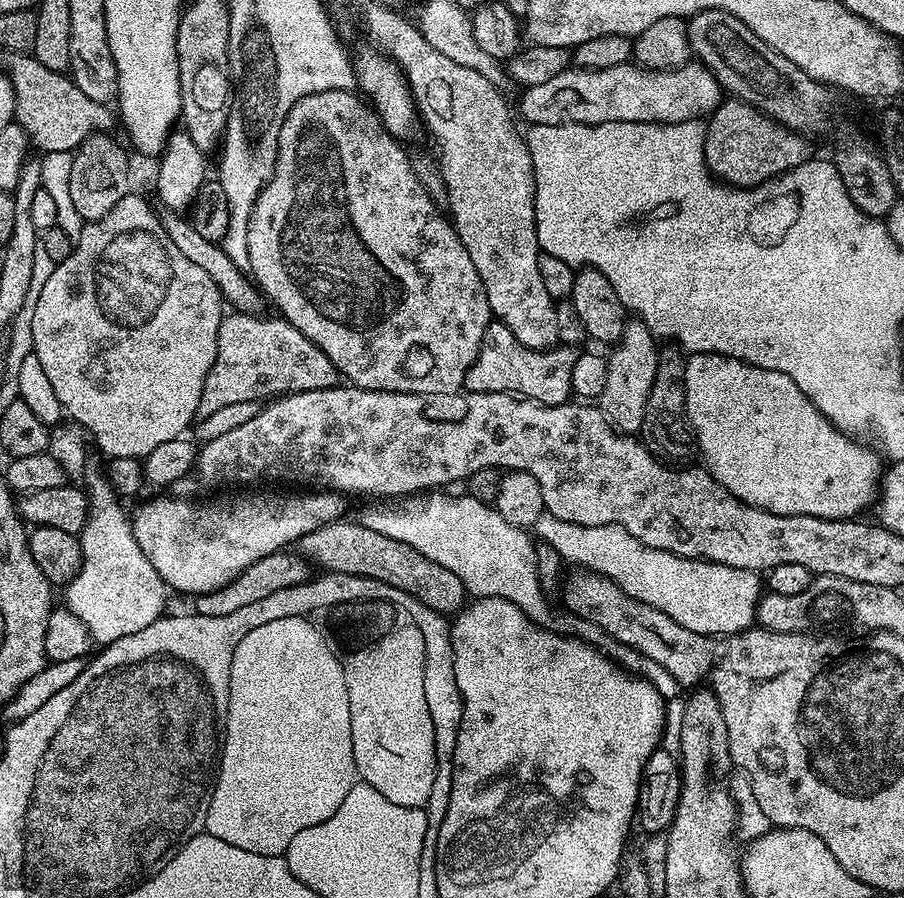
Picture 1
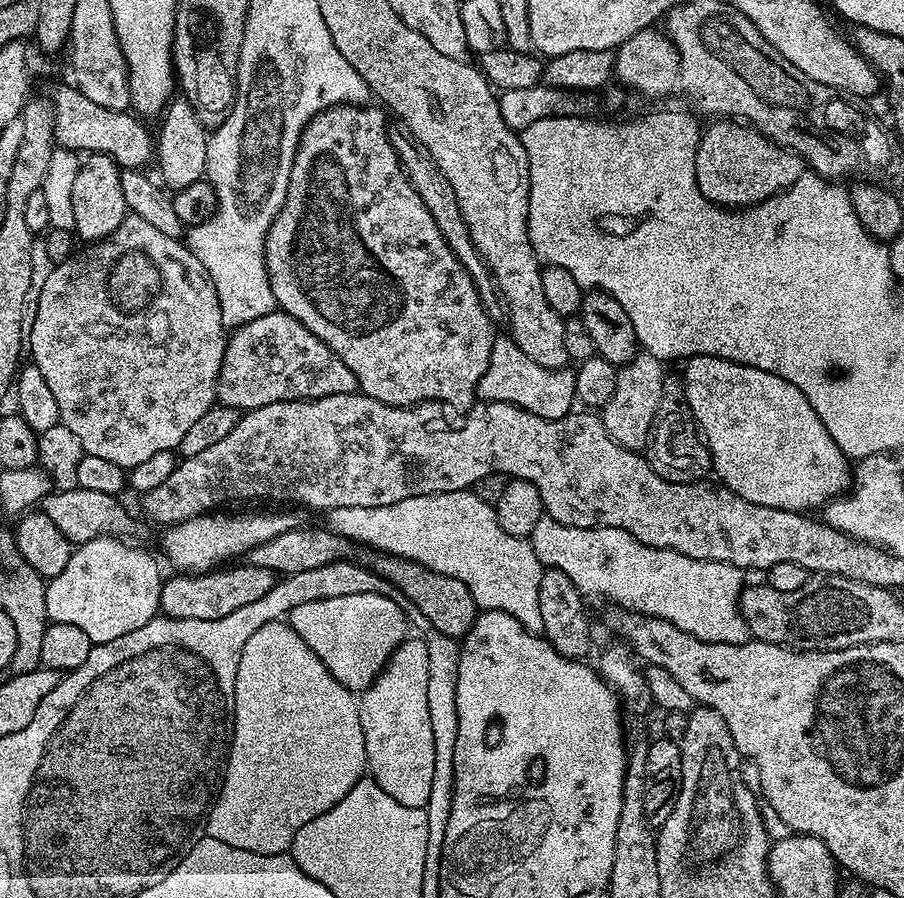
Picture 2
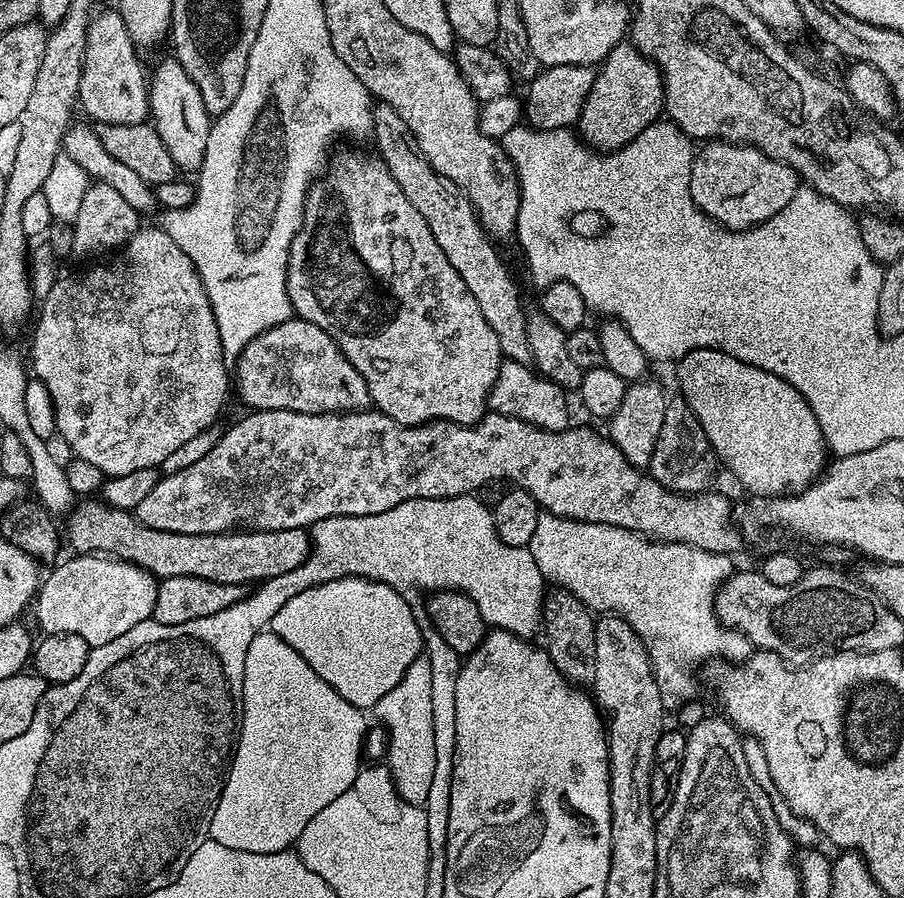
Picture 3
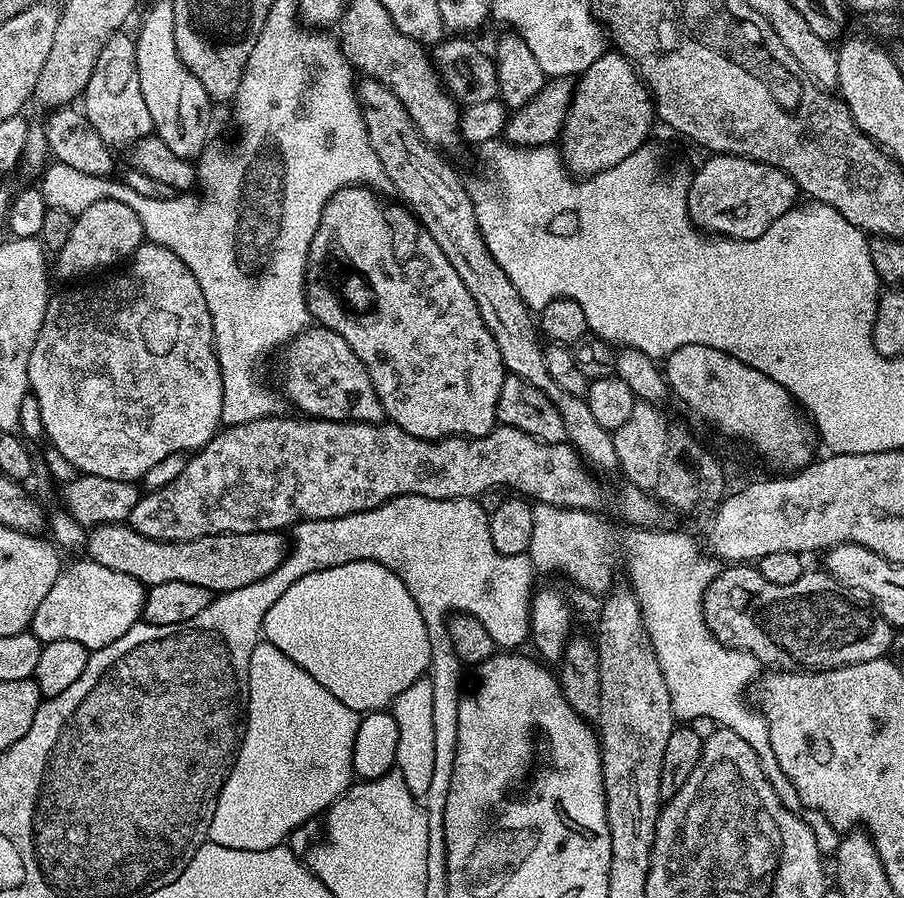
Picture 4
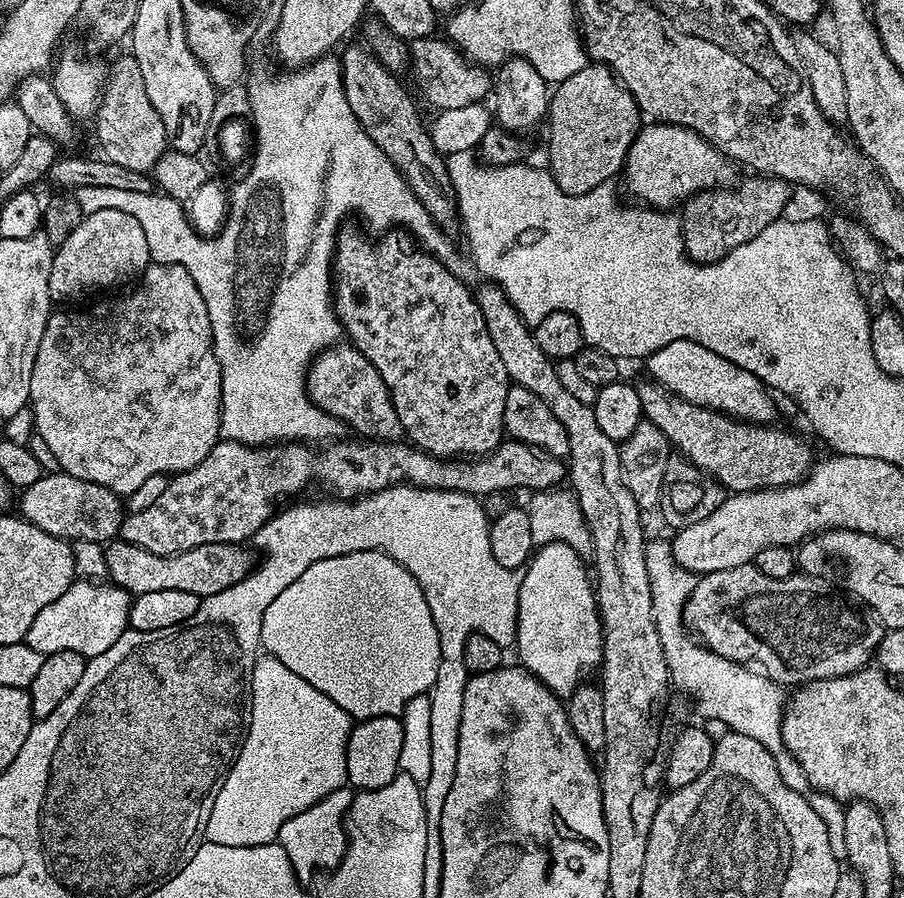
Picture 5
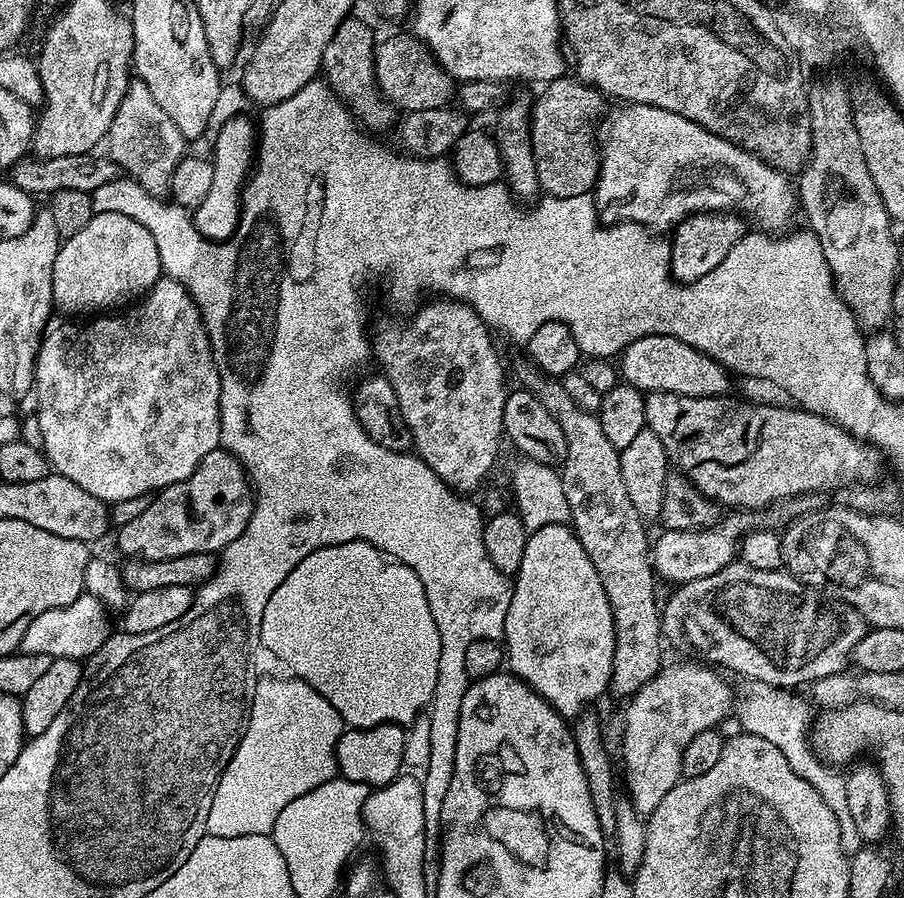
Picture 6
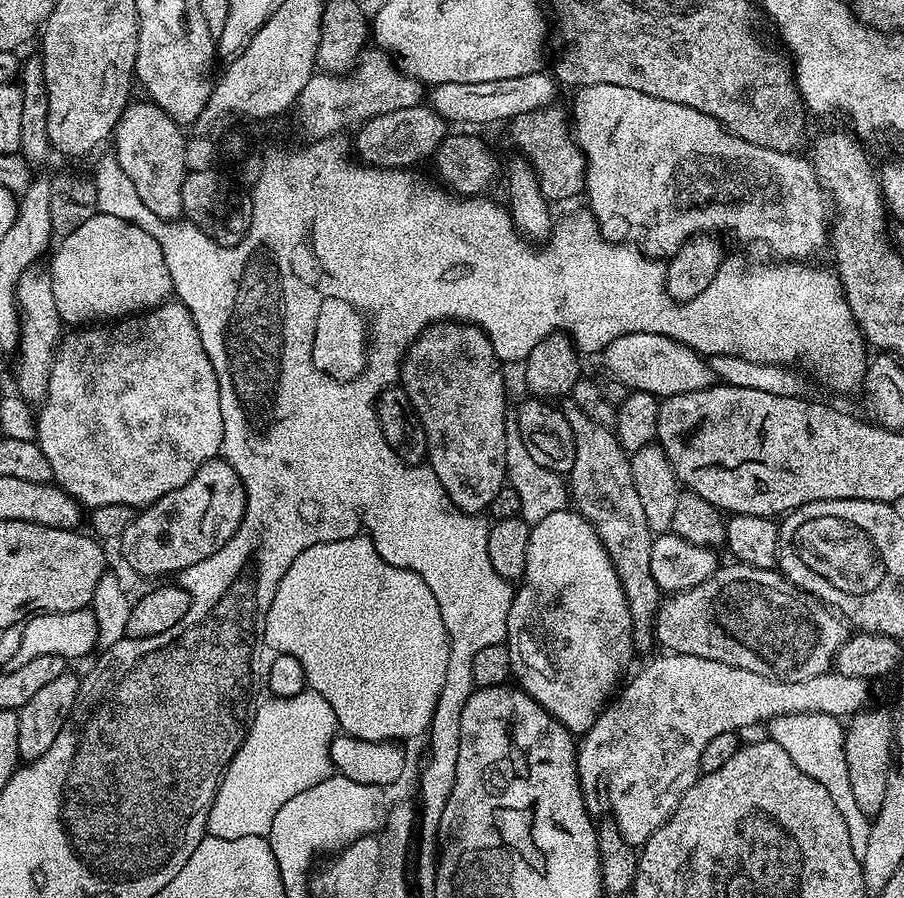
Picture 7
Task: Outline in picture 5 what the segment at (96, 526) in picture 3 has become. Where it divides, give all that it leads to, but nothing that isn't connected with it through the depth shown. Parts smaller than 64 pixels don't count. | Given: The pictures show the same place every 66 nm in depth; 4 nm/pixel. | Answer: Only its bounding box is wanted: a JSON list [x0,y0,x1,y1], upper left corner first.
[104,538,254,598]

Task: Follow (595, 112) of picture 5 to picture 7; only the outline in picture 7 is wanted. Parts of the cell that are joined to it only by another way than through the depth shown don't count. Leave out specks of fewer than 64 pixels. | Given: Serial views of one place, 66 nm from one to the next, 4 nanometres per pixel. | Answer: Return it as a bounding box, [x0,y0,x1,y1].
[510,106,585,202]

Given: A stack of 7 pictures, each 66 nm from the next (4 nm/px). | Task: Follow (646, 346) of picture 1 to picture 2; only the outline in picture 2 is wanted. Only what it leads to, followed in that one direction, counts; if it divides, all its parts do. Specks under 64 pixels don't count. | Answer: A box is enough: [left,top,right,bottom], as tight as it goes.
[602,350,666,452]

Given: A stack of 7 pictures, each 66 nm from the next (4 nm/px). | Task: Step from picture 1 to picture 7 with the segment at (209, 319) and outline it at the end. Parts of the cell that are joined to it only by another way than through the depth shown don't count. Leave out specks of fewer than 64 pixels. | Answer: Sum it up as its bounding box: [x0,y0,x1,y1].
[36,302,224,509]

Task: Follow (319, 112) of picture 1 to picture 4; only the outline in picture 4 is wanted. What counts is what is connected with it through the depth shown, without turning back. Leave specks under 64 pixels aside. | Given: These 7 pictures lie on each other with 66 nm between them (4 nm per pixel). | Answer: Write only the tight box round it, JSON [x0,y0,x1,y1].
[306,186,506,440]

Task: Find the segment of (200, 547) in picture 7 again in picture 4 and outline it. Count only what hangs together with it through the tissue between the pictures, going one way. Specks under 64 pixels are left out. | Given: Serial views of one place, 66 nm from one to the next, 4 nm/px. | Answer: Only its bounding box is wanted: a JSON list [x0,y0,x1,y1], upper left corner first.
[126,414,600,542]

